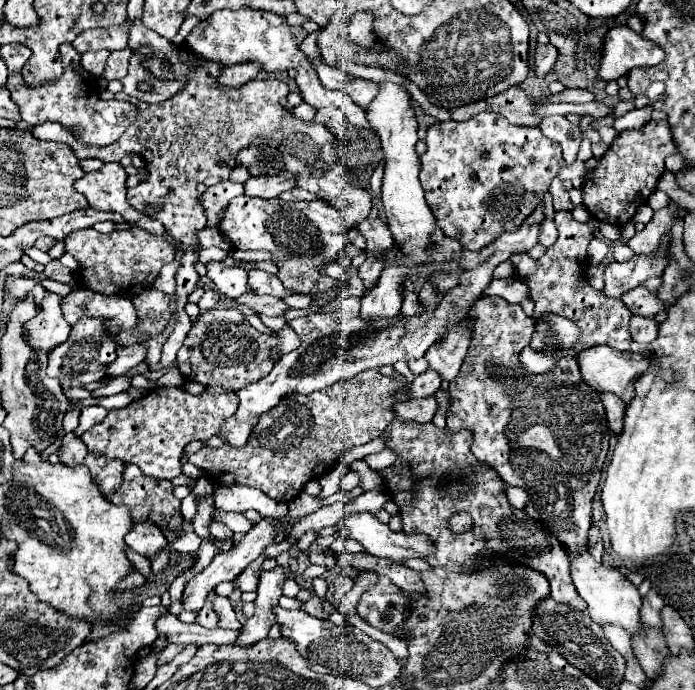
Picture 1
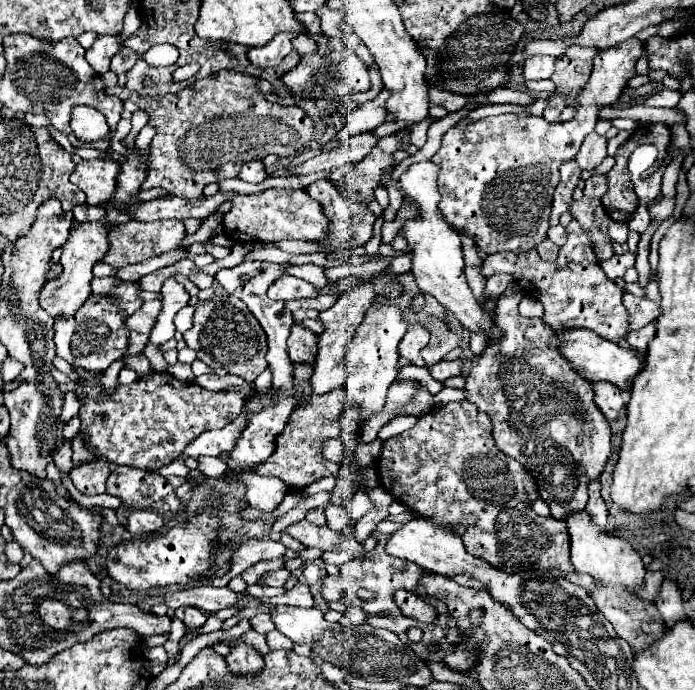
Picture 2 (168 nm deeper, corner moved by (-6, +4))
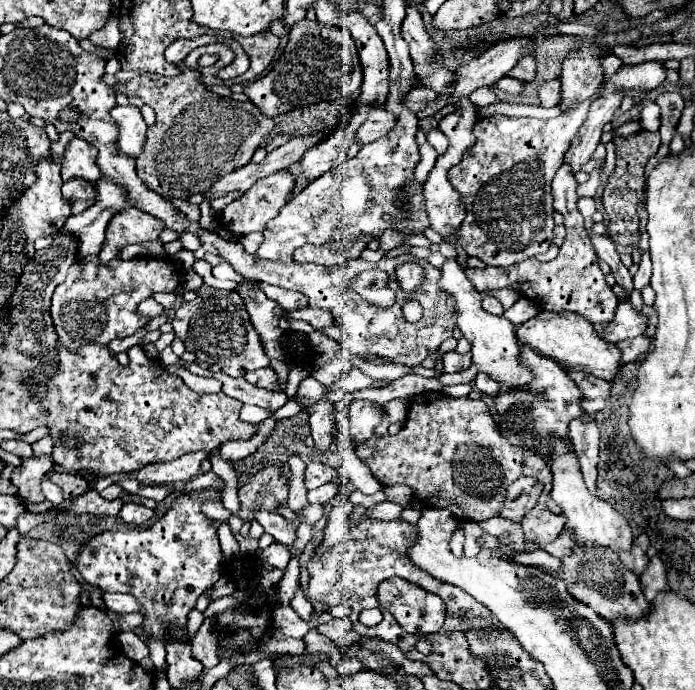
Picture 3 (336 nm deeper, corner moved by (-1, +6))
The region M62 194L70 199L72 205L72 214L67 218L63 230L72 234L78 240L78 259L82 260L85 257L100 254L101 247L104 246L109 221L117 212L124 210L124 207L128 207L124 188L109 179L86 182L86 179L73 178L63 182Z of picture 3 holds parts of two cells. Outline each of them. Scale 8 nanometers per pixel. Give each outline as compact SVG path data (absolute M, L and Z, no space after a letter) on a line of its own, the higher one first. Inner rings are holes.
M73 178L63 182L62 194L70 199L72 214L80 213L92 207L97 201L96 182L86 182L86 179Z
M113 180L96 181L96 189L98 195L94 205L83 212L71 214L63 228L78 240L79 260L100 254L109 221L117 212L128 207L124 188Z

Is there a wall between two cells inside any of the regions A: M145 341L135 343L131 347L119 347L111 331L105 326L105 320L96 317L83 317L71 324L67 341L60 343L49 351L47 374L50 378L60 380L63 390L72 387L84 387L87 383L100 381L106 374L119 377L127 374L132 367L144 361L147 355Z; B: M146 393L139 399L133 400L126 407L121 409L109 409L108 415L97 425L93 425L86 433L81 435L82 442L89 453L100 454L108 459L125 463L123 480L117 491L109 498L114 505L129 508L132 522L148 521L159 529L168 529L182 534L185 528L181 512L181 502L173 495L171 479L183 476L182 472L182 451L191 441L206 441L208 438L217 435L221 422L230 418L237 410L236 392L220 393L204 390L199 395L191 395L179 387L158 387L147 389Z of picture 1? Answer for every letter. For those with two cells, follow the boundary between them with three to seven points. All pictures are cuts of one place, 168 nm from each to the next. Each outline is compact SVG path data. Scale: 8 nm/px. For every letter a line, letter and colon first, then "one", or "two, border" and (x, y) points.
A: two, border (118, 345), (115, 351), (116, 357), (106, 366), (107, 373)
B: two, border (125, 465), (133, 463), (147, 475), (156, 479), (169, 480)

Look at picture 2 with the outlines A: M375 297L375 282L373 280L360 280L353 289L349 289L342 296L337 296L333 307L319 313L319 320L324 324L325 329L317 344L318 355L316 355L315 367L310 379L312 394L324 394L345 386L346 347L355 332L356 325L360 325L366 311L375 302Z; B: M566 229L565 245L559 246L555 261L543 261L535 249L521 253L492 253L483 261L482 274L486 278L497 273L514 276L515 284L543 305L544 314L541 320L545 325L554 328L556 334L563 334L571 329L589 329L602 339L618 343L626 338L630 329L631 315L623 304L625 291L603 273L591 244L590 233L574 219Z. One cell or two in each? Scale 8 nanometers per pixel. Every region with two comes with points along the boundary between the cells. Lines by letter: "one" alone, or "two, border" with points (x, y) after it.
A: one
B: one

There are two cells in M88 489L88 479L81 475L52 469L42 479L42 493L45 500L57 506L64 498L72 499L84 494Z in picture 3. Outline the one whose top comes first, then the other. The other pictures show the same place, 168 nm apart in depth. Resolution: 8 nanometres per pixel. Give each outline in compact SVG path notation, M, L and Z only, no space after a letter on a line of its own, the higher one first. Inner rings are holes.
M55 469L44 475L42 479L42 493L45 496L45 500L50 501L51 505L57 506L63 502L64 498L61 488L50 480L53 472L55 472Z
M55 470L50 480L61 488L63 498L74 500L74 498L87 492L88 489L88 479L78 474Z

